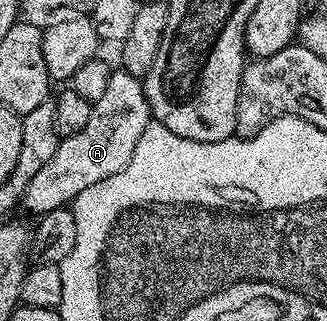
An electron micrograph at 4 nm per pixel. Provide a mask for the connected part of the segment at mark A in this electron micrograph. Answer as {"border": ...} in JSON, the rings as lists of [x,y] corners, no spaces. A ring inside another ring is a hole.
{"border":[[[114,69],[103,96],[93,103],[91,120],[87,120],[83,132],[61,138],[55,148],[55,156],[51,156],[31,184],[27,184],[24,209],[29,209],[34,216],[40,216],[68,207],[79,192],[91,188],[91,184],[99,184],[99,180],[107,180],[107,176],[115,176],[115,172],[127,168],[127,160],[131,160],[131,152],[135,152],[139,136],[143,136],[150,124],[144,81],[131,76],[126,70]]]}

